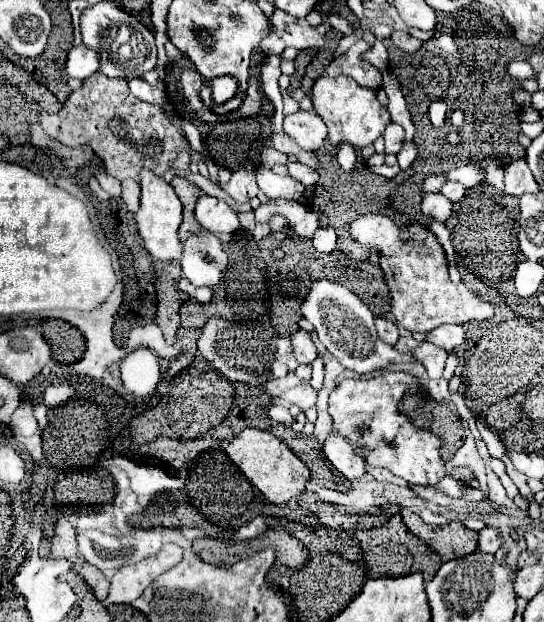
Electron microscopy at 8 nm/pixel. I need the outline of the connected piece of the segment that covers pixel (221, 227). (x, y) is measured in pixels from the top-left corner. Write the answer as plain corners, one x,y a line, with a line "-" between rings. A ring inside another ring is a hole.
201,195
195,207
195,217
203,229
211,233
233,233
241,227
237,213
221,199

